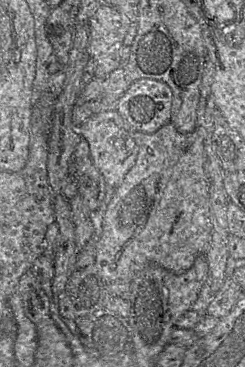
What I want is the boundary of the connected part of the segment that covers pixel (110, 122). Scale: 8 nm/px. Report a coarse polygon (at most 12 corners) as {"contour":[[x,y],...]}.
{"contour":[[116,109],[77,129],[106,185],[119,187],[137,160],[130,127]]}

